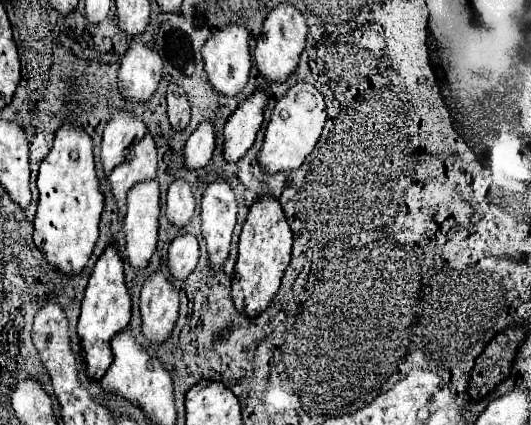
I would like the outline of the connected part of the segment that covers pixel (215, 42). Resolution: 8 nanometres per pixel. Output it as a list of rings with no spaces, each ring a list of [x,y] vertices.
[[[228,25],[216,31],[206,45],[202,47],[204,71],[210,85],[224,97],[236,97],[242,93],[242,87],[248,83],[250,75],[250,53],[248,53],[248,31],[242,25]]]

